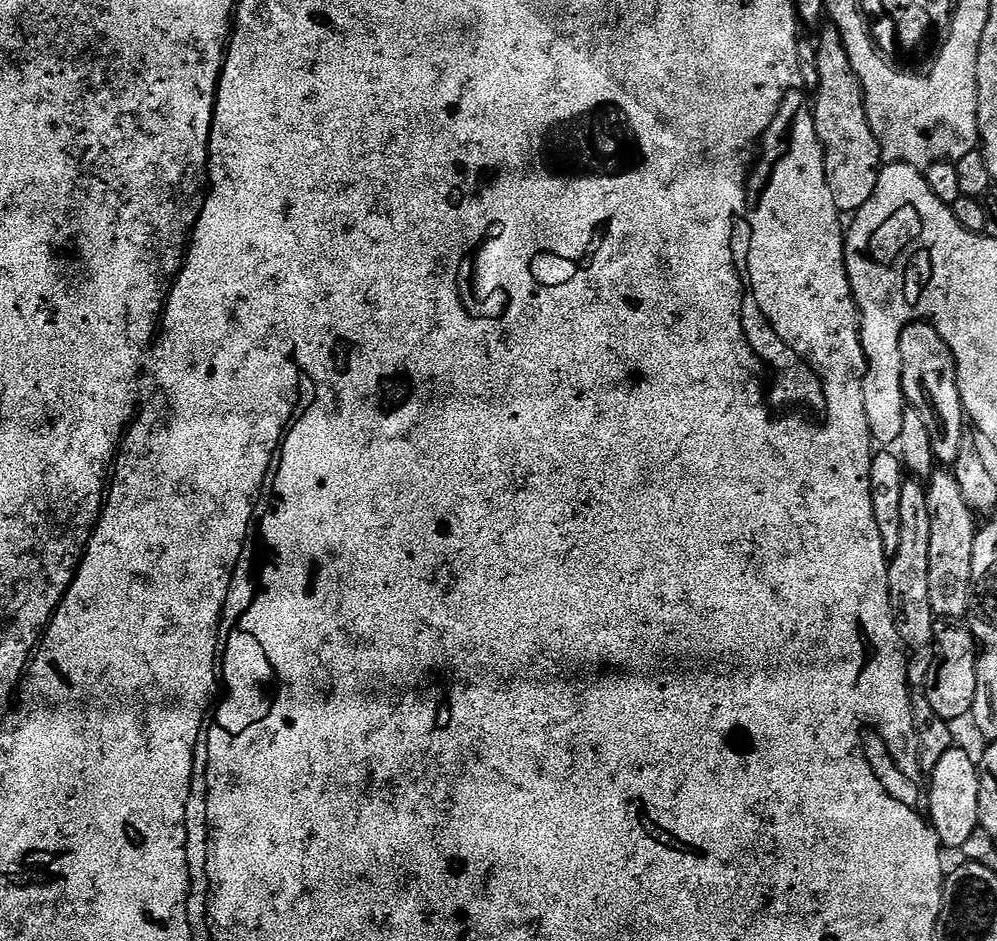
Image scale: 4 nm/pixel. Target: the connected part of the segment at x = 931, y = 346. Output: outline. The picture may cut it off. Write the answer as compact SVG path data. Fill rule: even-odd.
M931 322L903 325L899 333L902 346L902 390L907 407L918 410L922 417L930 434L930 446L934 450L937 465L951 466L955 464L958 450L966 439L966 413L960 388L956 384L954 354Z

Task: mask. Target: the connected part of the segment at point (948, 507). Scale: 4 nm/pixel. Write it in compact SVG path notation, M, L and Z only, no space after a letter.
M936 470L926 480L926 503L930 510L929 592L932 615L948 622L967 617L970 606L970 561L978 520L962 499L958 478L951 470Z

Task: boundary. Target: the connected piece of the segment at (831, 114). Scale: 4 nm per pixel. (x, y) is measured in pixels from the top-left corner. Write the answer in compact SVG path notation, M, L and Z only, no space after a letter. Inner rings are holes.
M835 26L827 27L819 29L820 40L815 41L818 90L811 105L812 117L816 136L824 147L824 169L830 198L834 198L834 206L841 214L854 214L870 202L870 194L874 194L874 186L878 186L882 157L874 130L870 130L866 118L862 82L858 74L854 74L854 66L850 66L850 54L846 54L842 34Z

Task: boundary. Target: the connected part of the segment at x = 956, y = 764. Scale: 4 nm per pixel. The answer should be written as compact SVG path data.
M958 748L946 750L938 766L930 774L932 785L926 788L926 816L930 826L938 834L941 845L945 849L959 850L966 838L974 834L980 827L979 788L980 774L977 761L972 760L966 751Z

